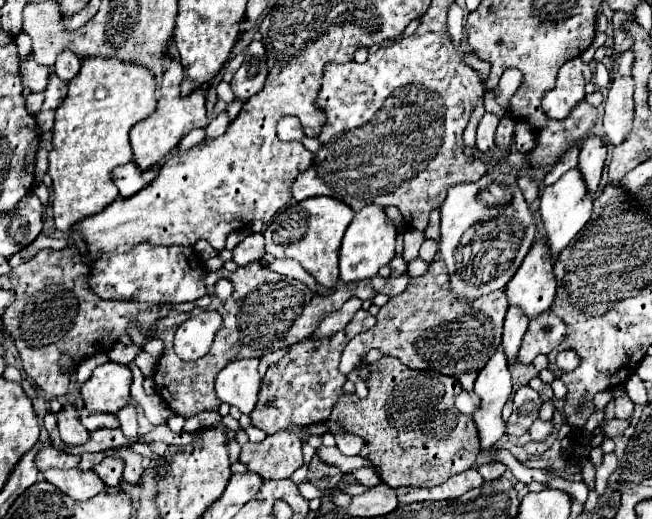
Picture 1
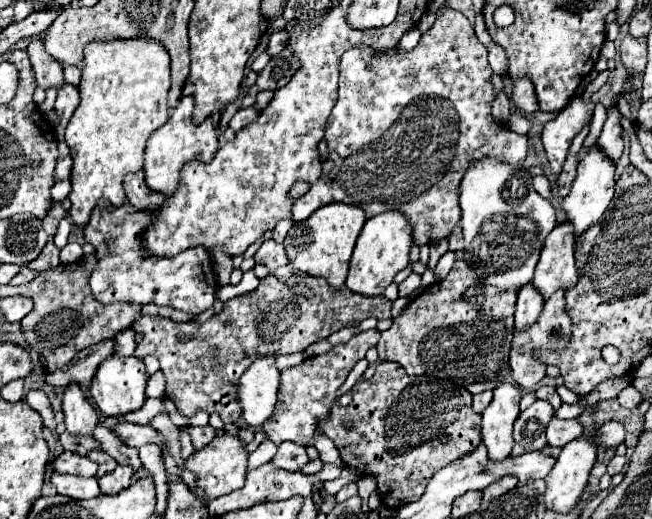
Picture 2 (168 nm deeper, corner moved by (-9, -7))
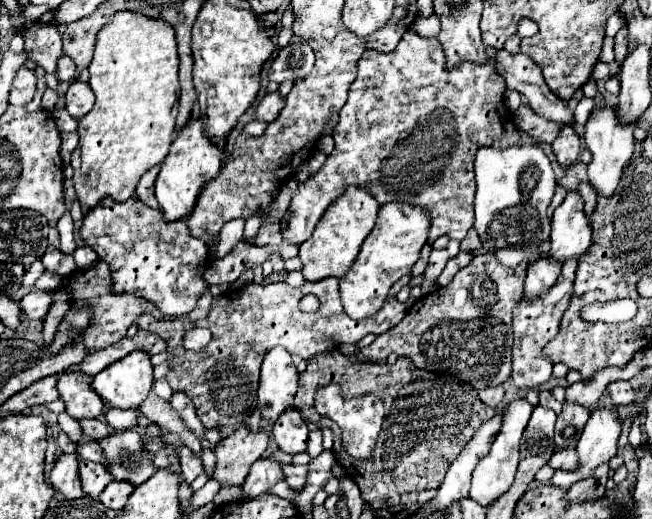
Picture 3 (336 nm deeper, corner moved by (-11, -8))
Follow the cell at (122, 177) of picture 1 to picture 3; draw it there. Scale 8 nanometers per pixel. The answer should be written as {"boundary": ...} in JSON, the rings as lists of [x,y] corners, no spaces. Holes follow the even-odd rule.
{"boundary":[[[155,165],[151,171],[147,171],[147,173],[139,179],[137,189],[135,189],[135,195],[137,195],[145,205],[149,205],[149,207],[153,207],[153,209],[159,209],[159,203],[157,203],[157,199],[155,199],[155,195],[153,195],[153,185],[155,185],[157,173],[159,173],[159,165]]]}

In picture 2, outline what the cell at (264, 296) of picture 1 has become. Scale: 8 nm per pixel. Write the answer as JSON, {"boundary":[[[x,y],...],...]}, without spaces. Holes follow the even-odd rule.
{"boundary":[[[297,274],[281,282],[275,276],[267,276],[255,292],[223,302],[223,310],[203,324],[179,324],[161,316],[137,318],[133,330],[143,334],[143,342],[135,348],[135,356],[159,358],[161,372],[167,378],[165,394],[175,402],[181,414],[193,416],[199,410],[221,412],[227,404],[237,402],[237,382],[255,358],[303,352],[313,342],[319,342],[349,324],[359,324],[365,318],[391,318],[391,304],[393,302],[385,296],[361,298],[345,286],[331,288],[325,278]],[[299,282],[311,286],[315,292],[311,300],[291,292],[293,284]],[[181,336],[189,336],[189,340],[181,342]]]}

